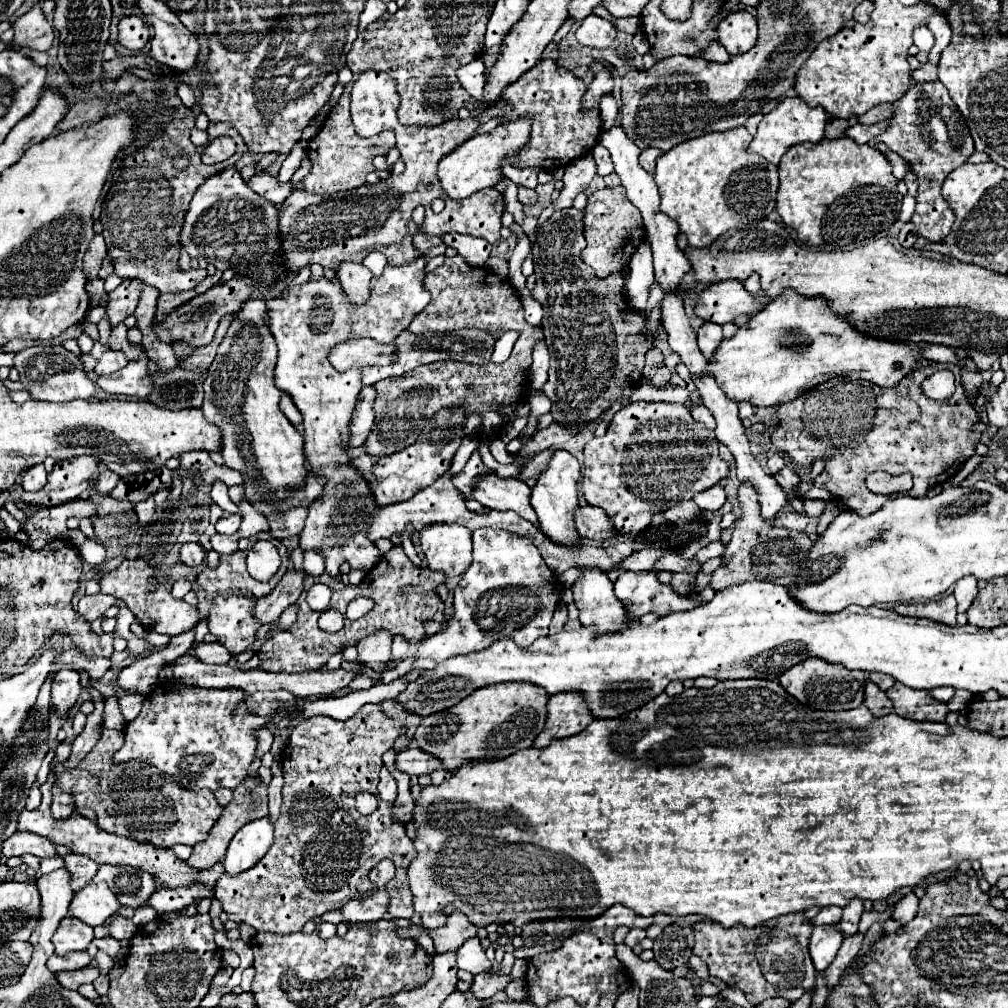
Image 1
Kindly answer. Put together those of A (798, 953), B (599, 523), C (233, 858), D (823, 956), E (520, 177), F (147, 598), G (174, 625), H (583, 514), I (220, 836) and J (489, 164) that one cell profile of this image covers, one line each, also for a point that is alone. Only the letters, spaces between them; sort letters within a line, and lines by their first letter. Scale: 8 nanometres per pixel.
A
B H
C
D
E
F G
I
J

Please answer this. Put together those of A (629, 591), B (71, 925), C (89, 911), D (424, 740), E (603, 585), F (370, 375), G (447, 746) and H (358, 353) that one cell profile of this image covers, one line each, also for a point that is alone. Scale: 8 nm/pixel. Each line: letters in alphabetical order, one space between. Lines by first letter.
A
B
C
D G
E
F
H

